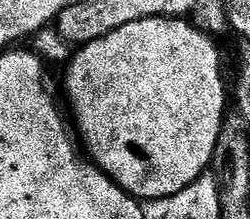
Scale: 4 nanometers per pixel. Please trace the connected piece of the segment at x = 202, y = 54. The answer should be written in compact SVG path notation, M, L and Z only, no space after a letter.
M152 18L151 20L141 20L140 22L128 22L128 26L120 26L120 30L112 30L104 38L100 38L91 44L83 44L77 49L74 61L66 68L66 96L70 99L70 108L74 111L73 123L76 125L76 132L84 141L85 151L89 159L97 164L100 171L106 176L112 177L128 195L133 196L139 202L147 200L163 200L169 196L180 194L192 182L196 182L211 167L214 160L214 151L220 138L222 122L228 115L226 109L226 84L222 81L222 56L218 53L215 37L207 36L199 28L195 28L193 23L185 19L161 20Z

